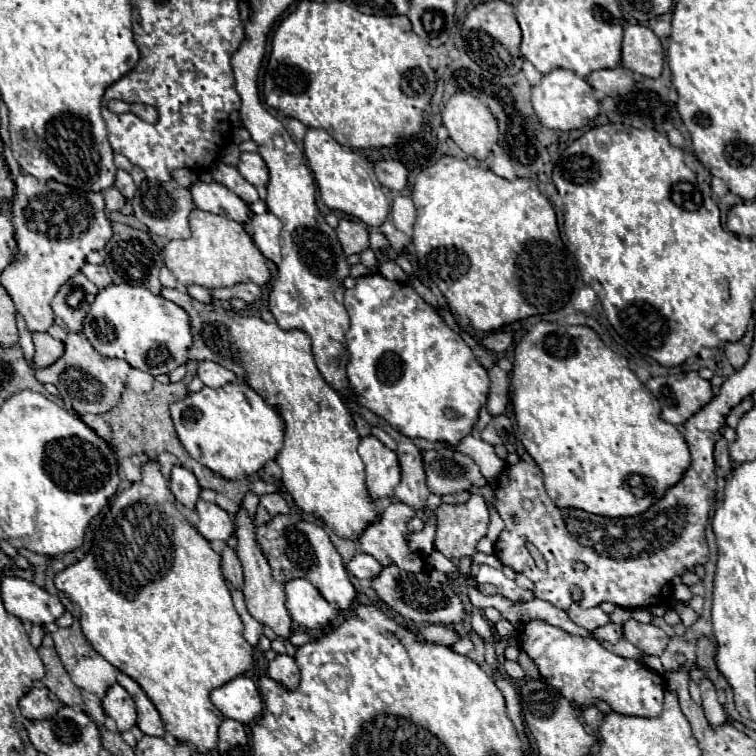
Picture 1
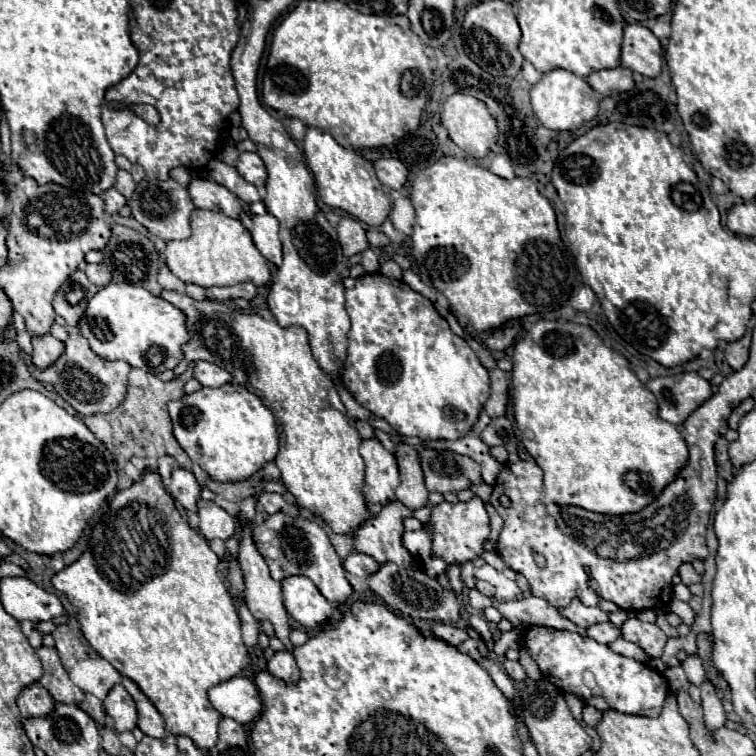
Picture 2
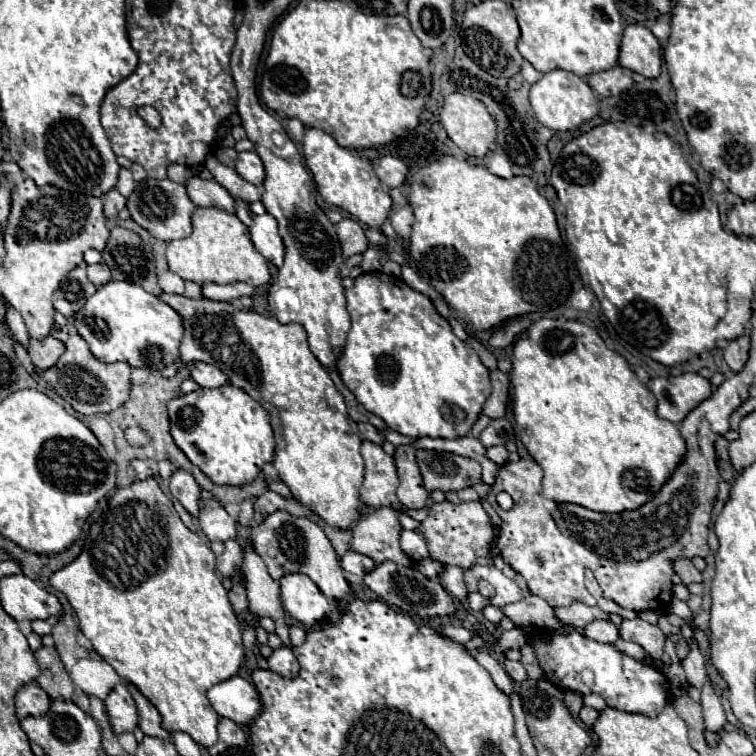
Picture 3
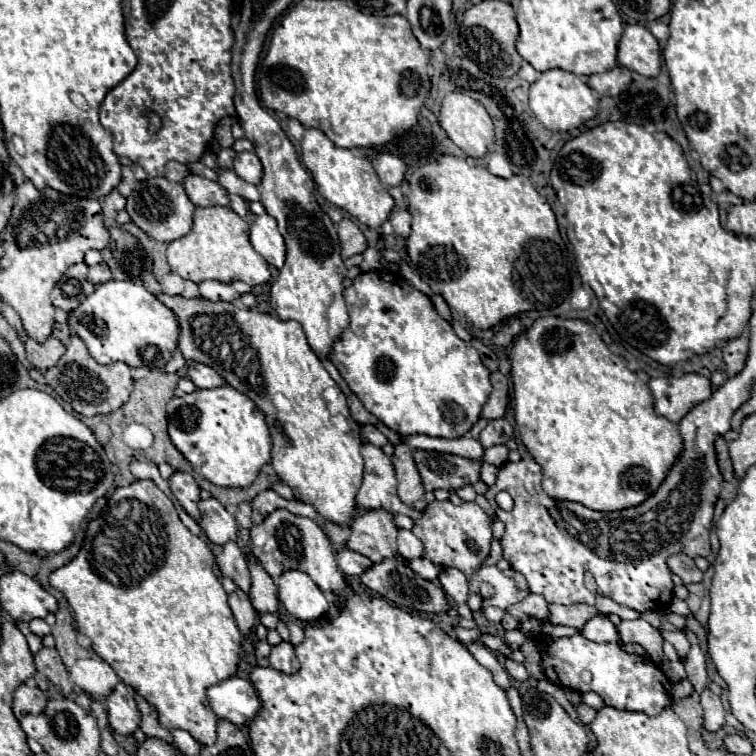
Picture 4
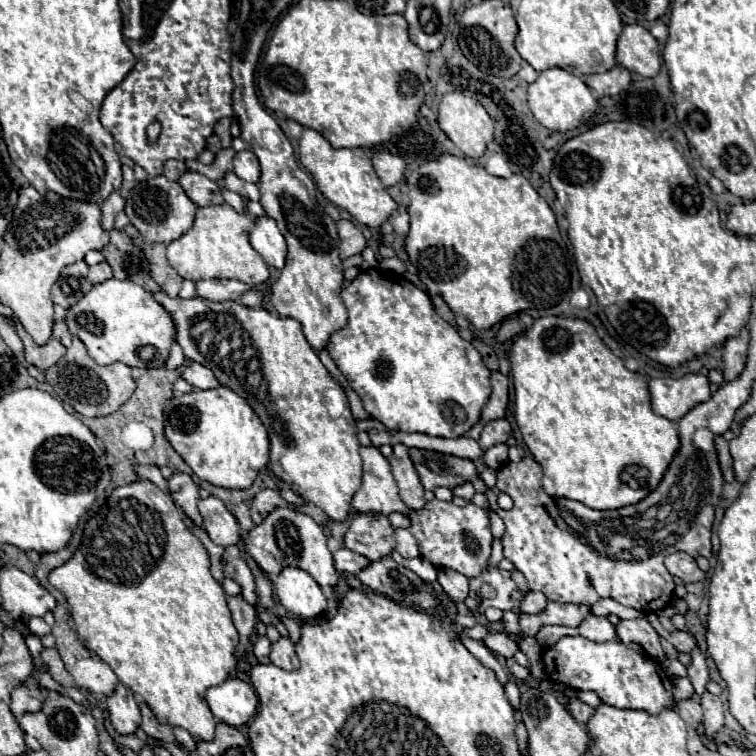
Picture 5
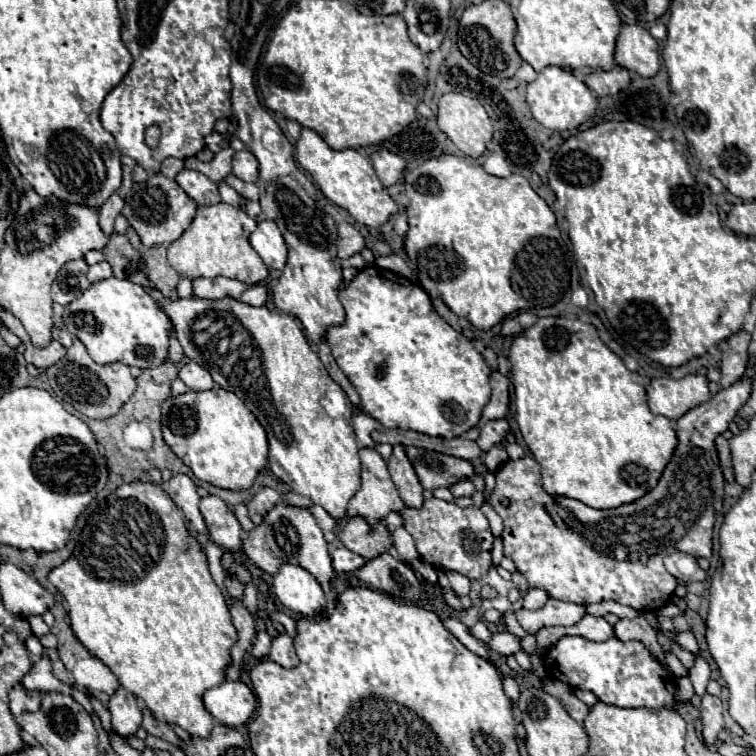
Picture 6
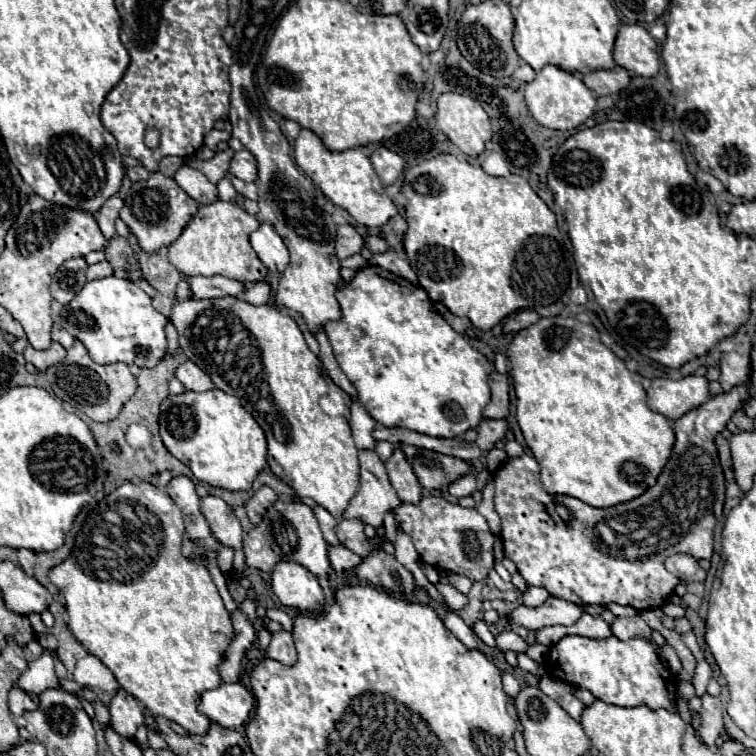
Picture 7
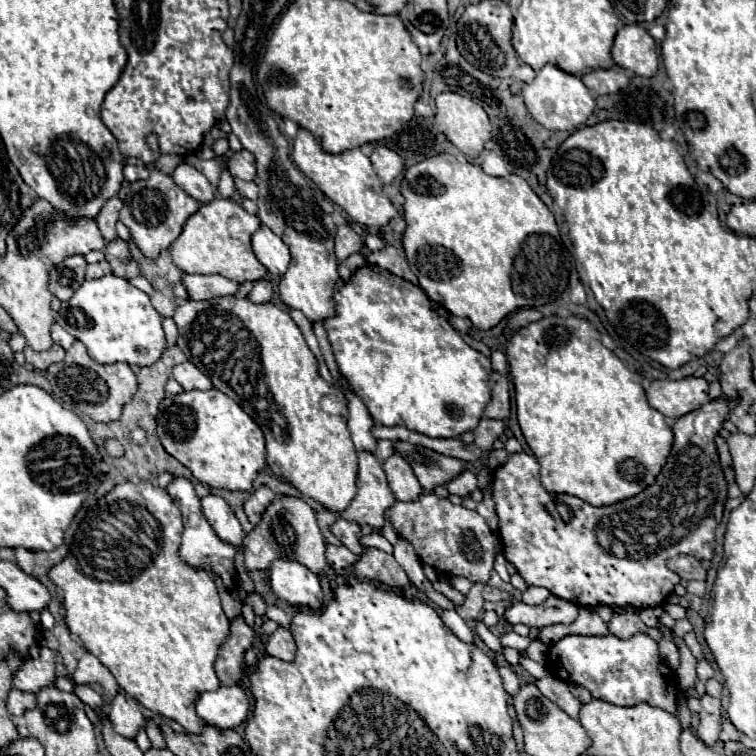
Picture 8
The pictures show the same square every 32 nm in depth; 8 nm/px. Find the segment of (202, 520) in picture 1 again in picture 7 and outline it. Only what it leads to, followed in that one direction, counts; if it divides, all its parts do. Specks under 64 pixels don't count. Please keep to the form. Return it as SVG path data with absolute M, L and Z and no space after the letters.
M206 496L200 500L200 510L212 530L212 536L222 546L228 546L234 550L234 569L244 574L246 564L242 546L243 530L232 508L218 496Z

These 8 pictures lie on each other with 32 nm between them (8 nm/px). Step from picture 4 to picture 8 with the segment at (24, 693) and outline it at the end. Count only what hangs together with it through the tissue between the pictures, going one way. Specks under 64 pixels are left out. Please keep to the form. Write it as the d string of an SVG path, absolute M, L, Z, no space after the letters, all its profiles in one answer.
M12 688L8 694L8 710L12 716L22 716L24 710L36 708L36 694L22 692L18 688Z

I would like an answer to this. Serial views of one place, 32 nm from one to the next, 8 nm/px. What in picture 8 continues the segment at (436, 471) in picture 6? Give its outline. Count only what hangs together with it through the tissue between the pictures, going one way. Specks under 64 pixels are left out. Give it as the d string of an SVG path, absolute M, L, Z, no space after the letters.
M396 442L394 450L400 452L408 460L408 464L412 466L422 488L428 492L434 490L436 486L448 484L450 480L454 480L458 474L462 474L466 470L466 464L462 460L438 454L438 452L422 448L422 446Z

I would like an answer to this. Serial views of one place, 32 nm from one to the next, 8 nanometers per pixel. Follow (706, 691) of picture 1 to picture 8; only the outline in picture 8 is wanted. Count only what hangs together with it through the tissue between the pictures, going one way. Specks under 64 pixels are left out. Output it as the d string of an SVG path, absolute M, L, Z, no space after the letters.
M708 694L702 696L702 710L700 710L700 736L702 742L714 746L720 734L720 720L722 720L722 706L720 698L712 698Z

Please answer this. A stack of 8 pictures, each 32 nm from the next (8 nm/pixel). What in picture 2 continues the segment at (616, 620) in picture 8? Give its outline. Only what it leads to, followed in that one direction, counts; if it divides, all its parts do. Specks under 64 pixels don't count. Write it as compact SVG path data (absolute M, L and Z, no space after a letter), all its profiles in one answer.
M628 618L622 624L622 638L638 644L648 656L660 658L668 636L656 626L648 622L640 622L638 618Z

